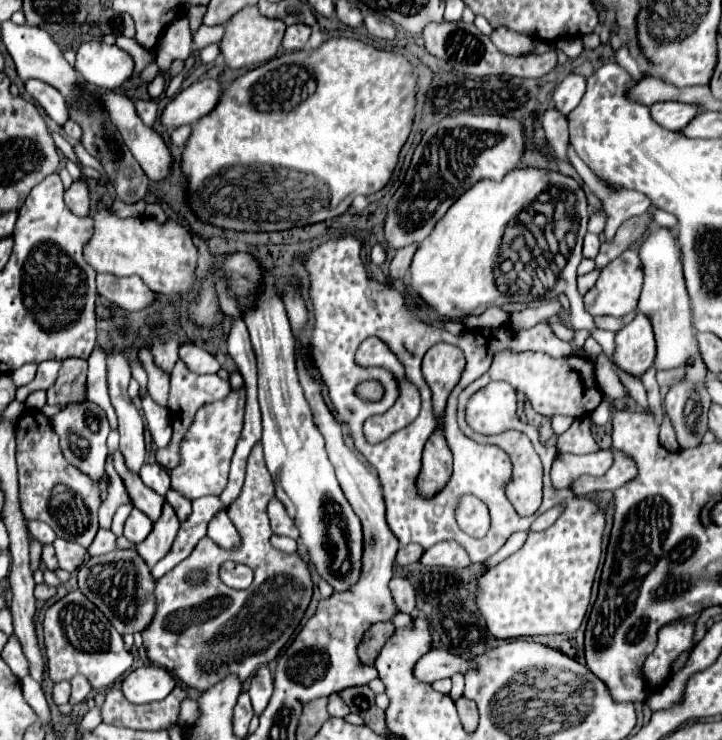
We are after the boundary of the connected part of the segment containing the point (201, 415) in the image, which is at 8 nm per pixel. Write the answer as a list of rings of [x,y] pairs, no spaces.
[[[233,390],[225,400],[207,404],[197,412],[189,432],[181,442],[181,466],[169,472],[171,488],[183,494],[183,498],[193,502],[201,496],[211,496],[211,494],[219,496],[223,492],[227,484],[229,462],[243,428],[243,408],[245,408],[245,390],[239,392]]]

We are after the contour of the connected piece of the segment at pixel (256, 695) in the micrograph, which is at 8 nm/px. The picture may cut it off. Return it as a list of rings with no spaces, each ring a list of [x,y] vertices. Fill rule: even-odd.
[[[261,666],[257,670],[257,674],[253,676],[249,694],[251,694],[251,702],[253,702],[255,716],[261,716],[261,712],[269,704],[269,698],[273,696],[273,676],[271,676],[271,672],[269,672],[267,666]]]

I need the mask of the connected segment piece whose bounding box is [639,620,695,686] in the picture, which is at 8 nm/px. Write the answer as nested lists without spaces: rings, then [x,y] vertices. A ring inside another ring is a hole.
[[[671,622],[659,630],[659,642],[653,654],[643,662],[639,670],[639,678],[647,686],[663,686],[671,676],[671,666],[675,660],[693,646],[695,624],[691,622]]]

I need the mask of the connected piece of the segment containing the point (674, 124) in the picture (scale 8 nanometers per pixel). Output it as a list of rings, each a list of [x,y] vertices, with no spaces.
[[[657,102],[651,106],[651,116],[657,124],[665,126],[667,130],[683,130],[701,110],[701,106],[685,104],[685,102]]]

